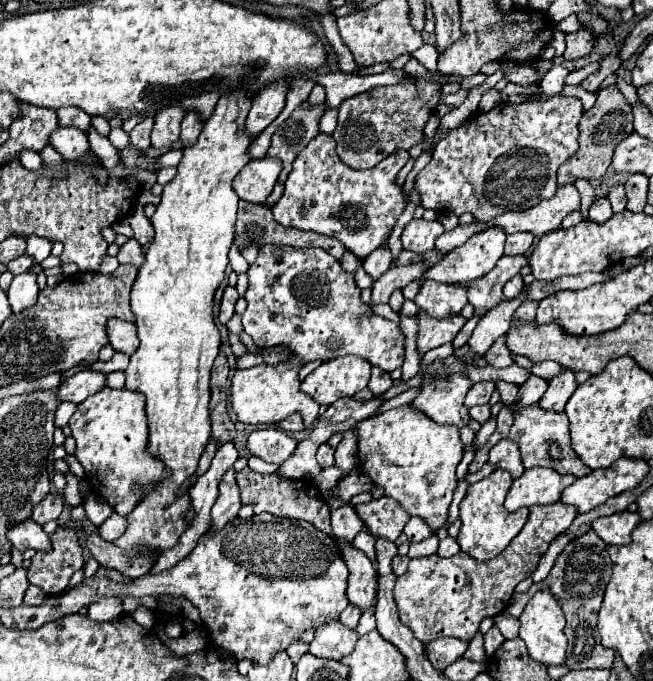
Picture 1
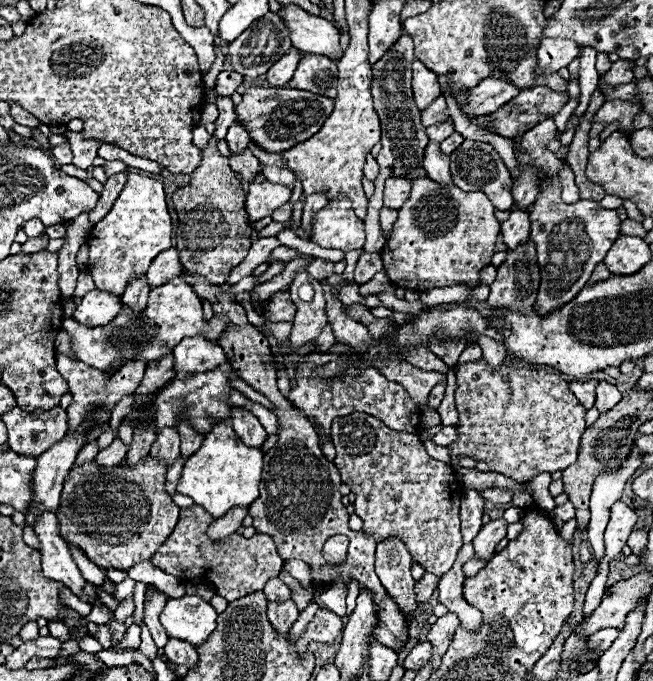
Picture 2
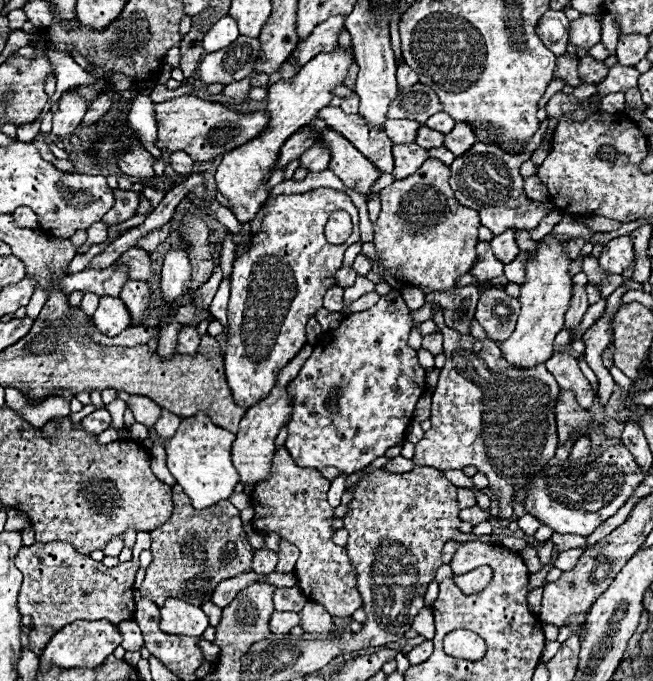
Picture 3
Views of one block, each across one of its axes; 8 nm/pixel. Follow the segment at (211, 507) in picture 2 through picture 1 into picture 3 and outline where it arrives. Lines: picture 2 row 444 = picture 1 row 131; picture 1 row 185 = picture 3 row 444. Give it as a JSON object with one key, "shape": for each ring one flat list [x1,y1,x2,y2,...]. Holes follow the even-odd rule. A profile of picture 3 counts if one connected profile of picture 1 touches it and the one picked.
{"shape":[[200,412,196,416,182,418,178,432,170,442,166,442,166,464,176,482,184,488,184,494,192,500,194,508,202,510,218,504,220,500,228,500,234,492,234,486,240,482,230,460,234,440,236,434,212,424,210,418]]}

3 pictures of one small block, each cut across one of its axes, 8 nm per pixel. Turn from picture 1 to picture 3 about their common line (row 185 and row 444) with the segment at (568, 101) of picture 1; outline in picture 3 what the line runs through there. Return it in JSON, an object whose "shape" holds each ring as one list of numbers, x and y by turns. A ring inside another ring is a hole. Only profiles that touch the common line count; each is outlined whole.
{"shape":[[442,326,442,332,444,332,444,354,446,354,446,364,444,368,440,370,440,378,438,378,438,384,436,384,436,390,432,394,432,428,424,434,424,438,416,444,416,454,414,454,414,462,416,466,432,466,432,468,438,468,438,470,462,470,464,466,476,466,478,472,486,474,488,476,488,488,492,490,492,494,500,500,500,510,498,510,498,516,500,520,506,520,506,518,512,518,512,498,520,492,524,492,528,488,528,484,532,482,532,478,550,462,550,458,554,458,554,452,556,452,556,446,558,446,558,436,556,436,556,402,558,402,558,394,560,394,560,386,556,382,556,378,546,370,544,364,540,366,532,366,532,368,512,368,506,358,502,356,502,350,500,350,500,344,498,342,492,342,492,340,476,340,474,336,470,334,458,334,456,330,450,330,446,326]]}

